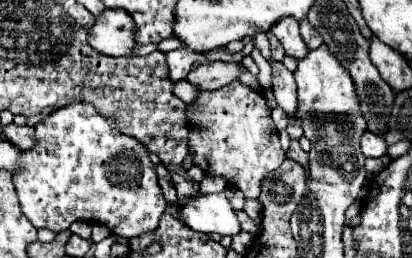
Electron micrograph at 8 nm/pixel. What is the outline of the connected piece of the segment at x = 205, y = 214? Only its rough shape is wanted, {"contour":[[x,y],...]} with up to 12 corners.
{"contour":[[225,193],[195,195],[183,207],[199,233],[239,235],[239,219]]}

